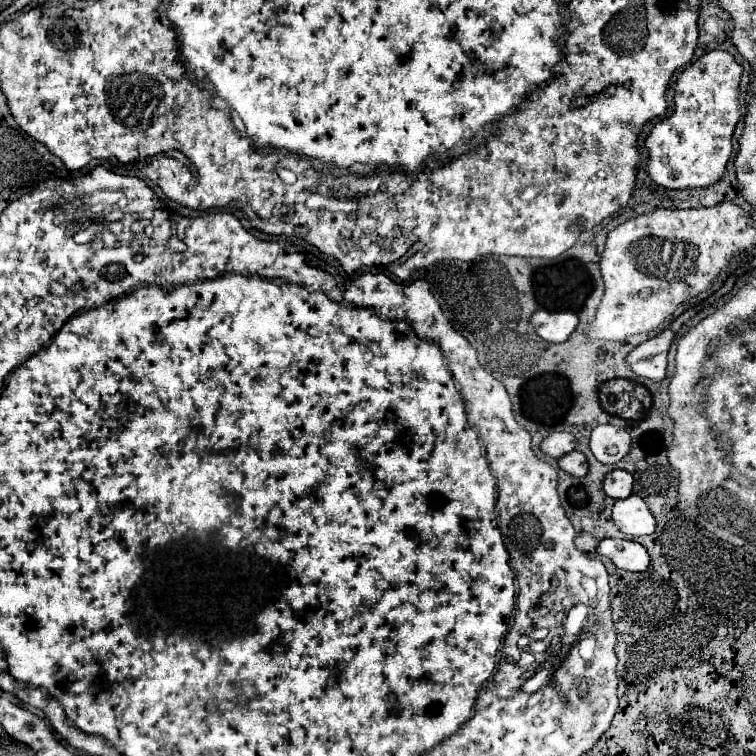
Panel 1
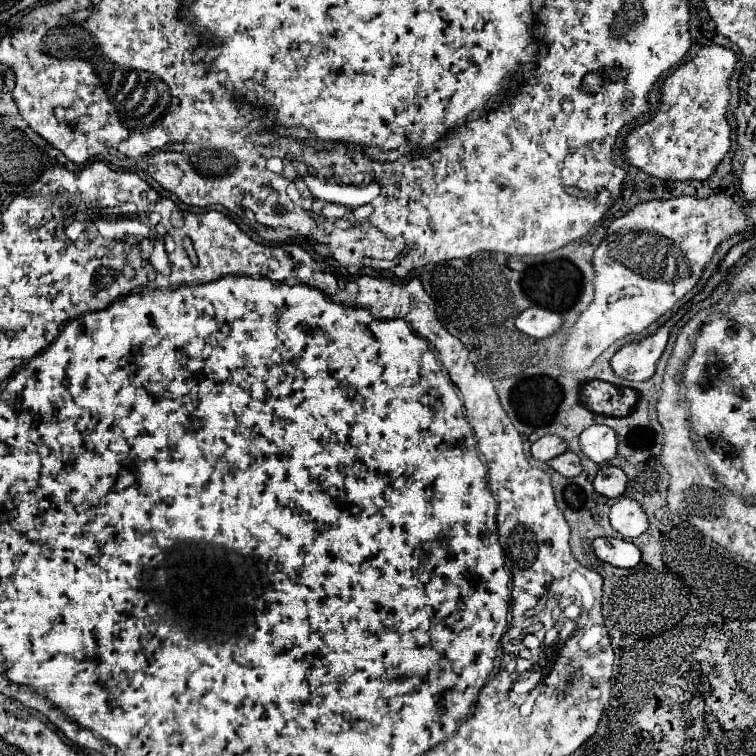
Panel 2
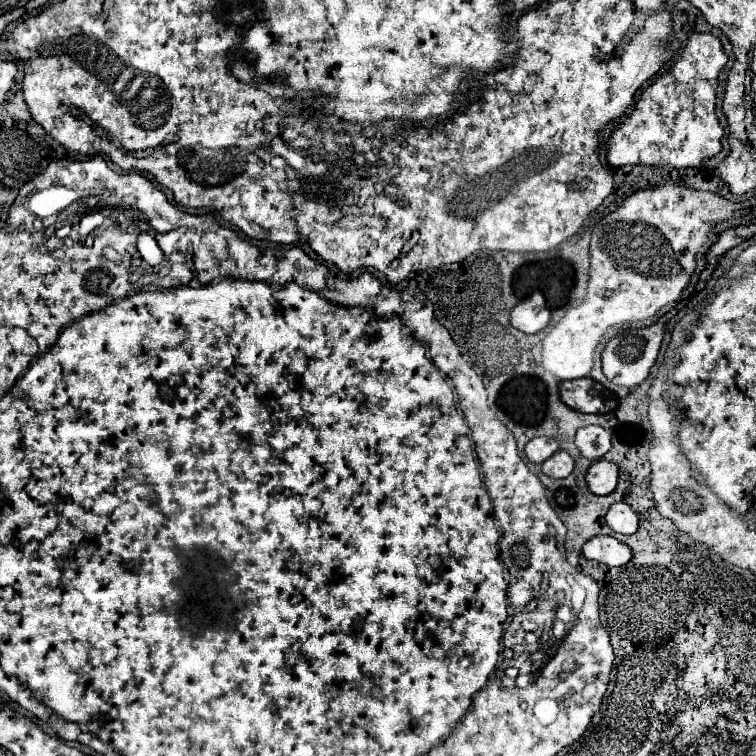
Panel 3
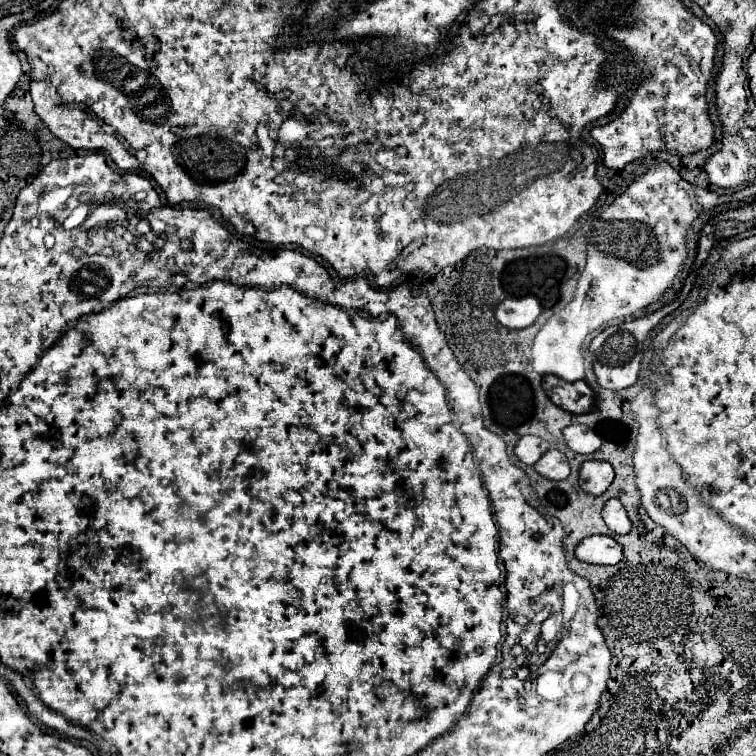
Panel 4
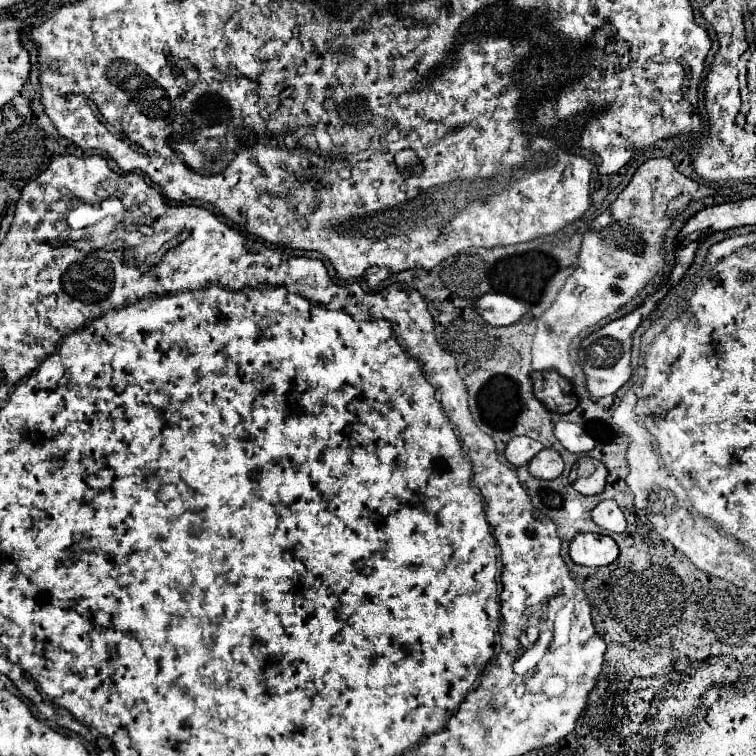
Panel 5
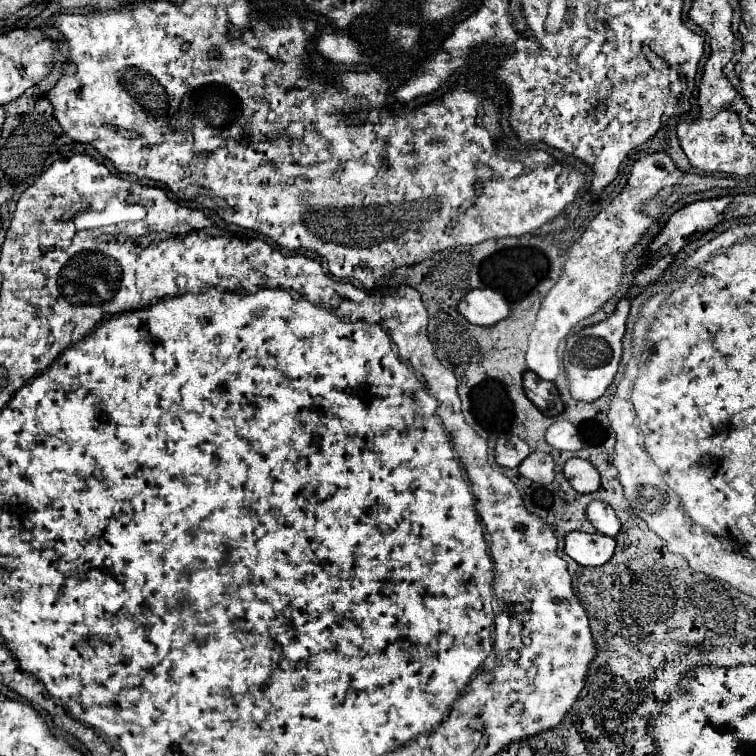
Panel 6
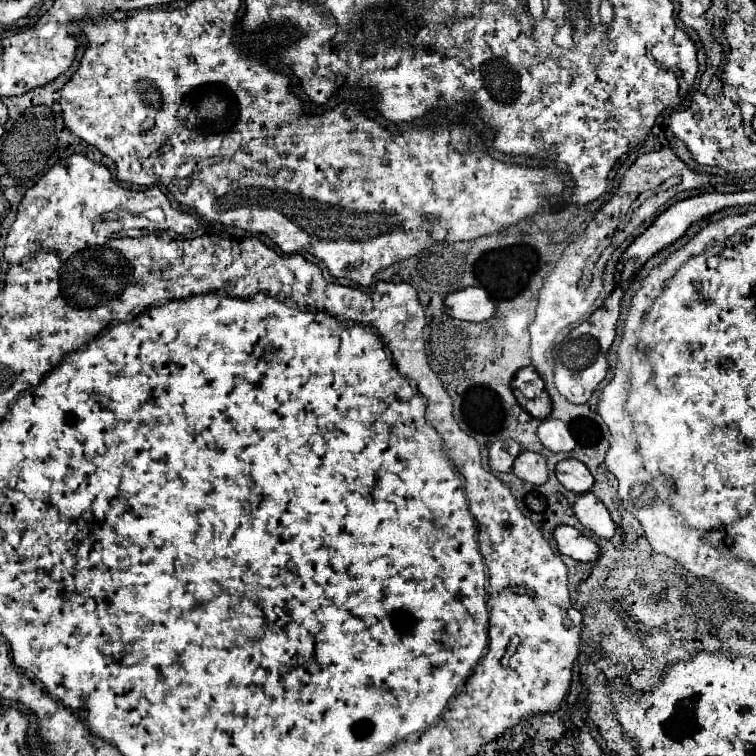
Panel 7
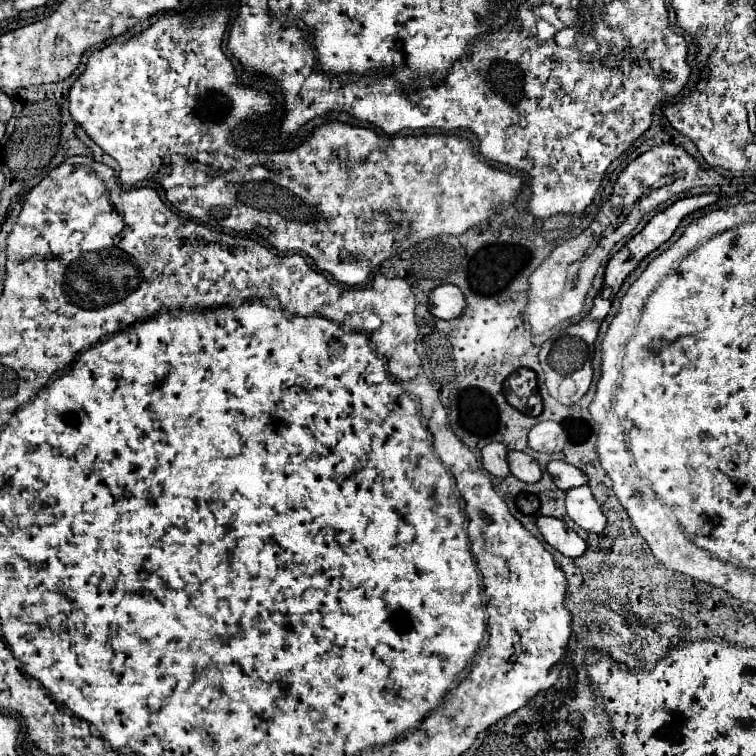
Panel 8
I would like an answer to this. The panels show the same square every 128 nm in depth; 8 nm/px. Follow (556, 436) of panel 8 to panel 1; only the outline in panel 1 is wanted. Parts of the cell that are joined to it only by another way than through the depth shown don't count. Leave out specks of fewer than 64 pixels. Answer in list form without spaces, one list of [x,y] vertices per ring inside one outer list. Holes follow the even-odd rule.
[[[596,426],[590,436],[590,450],[602,464],[614,464],[630,454],[632,438],[620,426]]]

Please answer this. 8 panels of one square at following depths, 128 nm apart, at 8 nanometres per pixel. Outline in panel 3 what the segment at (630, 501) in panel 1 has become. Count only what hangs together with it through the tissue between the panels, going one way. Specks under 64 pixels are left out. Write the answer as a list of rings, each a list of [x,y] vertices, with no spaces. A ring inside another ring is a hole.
[[[626,502],[612,504],[606,514],[606,522],[618,534],[634,534],[638,530],[638,516]]]

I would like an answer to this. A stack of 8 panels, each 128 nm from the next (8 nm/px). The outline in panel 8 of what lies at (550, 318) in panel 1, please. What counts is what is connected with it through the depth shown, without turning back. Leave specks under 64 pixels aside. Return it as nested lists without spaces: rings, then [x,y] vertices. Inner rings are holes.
[[[454,284],[438,286],[430,294],[430,310],[432,310],[434,316],[438,316],[442,320],[450,320],[450,318],[462,316],[464,310],[466,310],[466,306],[468,306],[466,296]]]

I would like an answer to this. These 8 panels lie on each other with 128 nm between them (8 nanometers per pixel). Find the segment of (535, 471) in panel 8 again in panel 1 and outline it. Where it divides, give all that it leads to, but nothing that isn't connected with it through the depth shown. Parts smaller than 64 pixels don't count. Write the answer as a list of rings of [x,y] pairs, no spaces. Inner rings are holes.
[[[572,452],[572,454],[566,454],[558,460],[558,466],[572,474],[572,476],[586,476],[588,474],[588,462],[586,462],[586,456],[582,452]]]

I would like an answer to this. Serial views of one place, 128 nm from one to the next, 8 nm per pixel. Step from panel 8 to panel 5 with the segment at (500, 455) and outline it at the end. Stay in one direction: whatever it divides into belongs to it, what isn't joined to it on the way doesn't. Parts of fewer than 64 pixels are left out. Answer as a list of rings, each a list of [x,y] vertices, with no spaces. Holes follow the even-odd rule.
[[[516,436],[506,446],[506,460],[512,462],[514,466],[526,466],[542,448],[544,446],[538,440],[532,440],[526,436]]]

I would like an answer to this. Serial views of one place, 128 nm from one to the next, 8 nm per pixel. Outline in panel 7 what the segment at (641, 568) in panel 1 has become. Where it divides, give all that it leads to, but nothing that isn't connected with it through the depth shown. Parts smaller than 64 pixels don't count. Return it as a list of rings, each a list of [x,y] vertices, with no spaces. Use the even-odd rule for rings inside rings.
[[[560,526],[554,530],[554,540],[558,544],[560,554],[566,554],[578,562],[594,562],[600,556],[600,546],[588,538],[582,536],[572,526]]]

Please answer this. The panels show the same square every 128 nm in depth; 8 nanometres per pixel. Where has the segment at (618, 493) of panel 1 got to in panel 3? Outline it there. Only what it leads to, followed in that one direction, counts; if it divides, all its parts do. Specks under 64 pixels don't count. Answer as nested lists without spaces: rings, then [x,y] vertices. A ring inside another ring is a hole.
[[[608,460],[594,462],[586,474],[586,484],[590,492],[596,496],[606,496],[614,492],[616,480],[618,480],[618,466]]]

